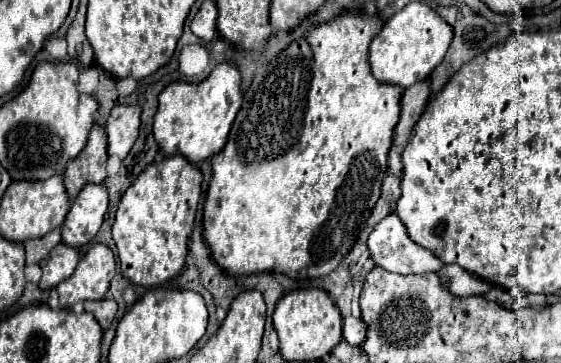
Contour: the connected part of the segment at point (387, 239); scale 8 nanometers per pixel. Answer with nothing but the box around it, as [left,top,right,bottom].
[369,212,445,274]

